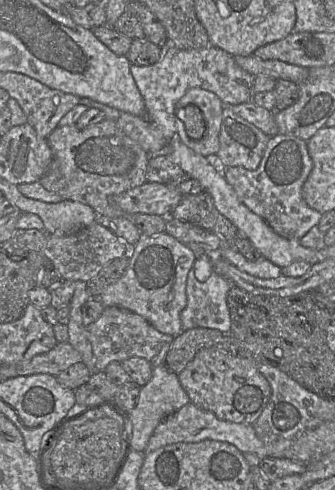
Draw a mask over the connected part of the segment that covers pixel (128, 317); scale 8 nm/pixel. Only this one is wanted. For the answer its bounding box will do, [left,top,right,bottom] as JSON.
[85,307,174,371]

